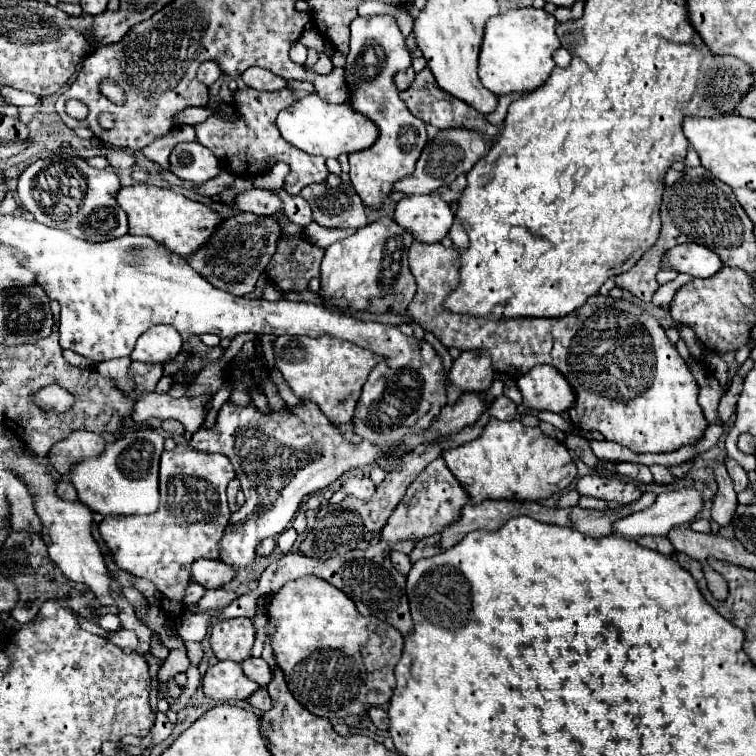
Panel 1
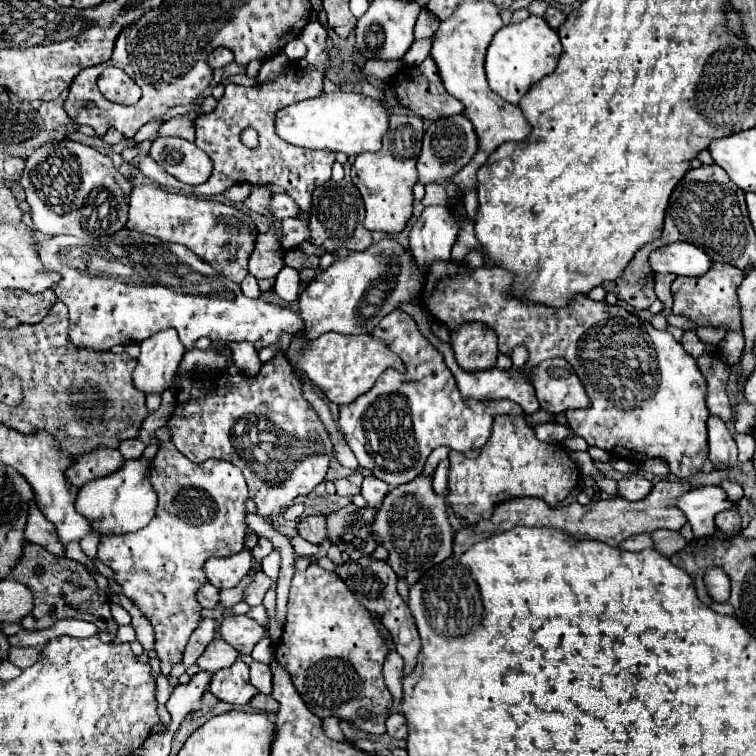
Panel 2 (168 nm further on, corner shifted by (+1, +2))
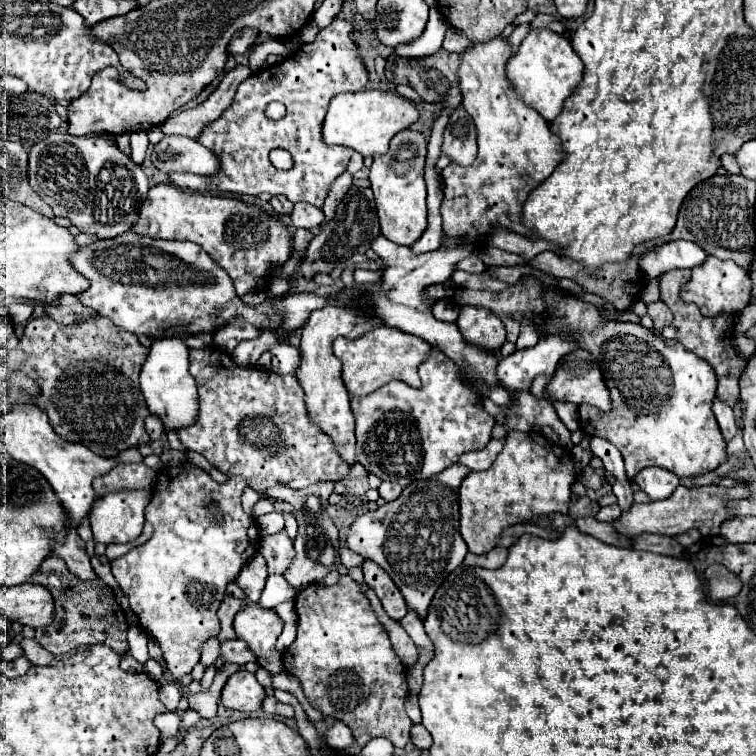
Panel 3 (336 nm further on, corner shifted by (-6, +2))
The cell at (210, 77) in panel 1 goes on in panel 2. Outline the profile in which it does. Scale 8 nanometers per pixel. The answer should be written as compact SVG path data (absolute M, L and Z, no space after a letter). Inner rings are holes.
M220 47L220 49L212 51L212 53L210 53L210 59L208 59L208 63L210 63L212 69L226 67L226 65L232 63L232 61L234 61L234 53L232 53L230 49L226 49L226 47Z

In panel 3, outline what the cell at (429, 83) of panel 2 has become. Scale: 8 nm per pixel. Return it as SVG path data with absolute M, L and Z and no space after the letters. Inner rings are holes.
M445 49L437 51L431 57L423 57L423 59L405 59L405 57L397 57L393 53L393 57L387 59L387 79L397 83L405 83L409 87L413 87L417 91L417 95L433 105L441 105L441 107L451 107L457 109L461 105L461 91L457 85L457 65L459 65L459 55L457 53L449 53Z

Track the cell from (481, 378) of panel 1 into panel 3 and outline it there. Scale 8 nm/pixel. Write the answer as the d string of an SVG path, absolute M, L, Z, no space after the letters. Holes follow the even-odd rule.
M463 307L457 327L469 345L477 345L485 351L499 351L505 343L505 327L501 325L501 319L481 307Z

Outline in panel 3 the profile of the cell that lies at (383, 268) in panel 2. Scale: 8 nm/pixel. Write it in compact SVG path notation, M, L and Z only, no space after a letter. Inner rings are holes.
M363 287L353 289L339 289L333 295L327 295L327 303L323 309L313 311L307 319L307 325L301 333L301 365L295 373L295 377L301 381L301 387L305 391L307 409L317 421L317 425L333 439L339 455L353 465L355 463L355 421L349 409L349 393L343 387L341 381L341 361L333 355L331 343L335 337L347 337L357 339L365 335L367 331L373 331L377 327L383 327L383 319L377 317L373 307L363 307L361 299L365 291ZM347 291L353 291L355 295L347 295Z

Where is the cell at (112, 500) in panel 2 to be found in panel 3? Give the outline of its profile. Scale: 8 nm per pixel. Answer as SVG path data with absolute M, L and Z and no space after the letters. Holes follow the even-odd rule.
M151 489L109 491L105 493L105 497L99 497L89 511L89 525L91 525L95 541L105 543L105 545L135 541L143 531L145 507L149 505L149 499L151 499Z

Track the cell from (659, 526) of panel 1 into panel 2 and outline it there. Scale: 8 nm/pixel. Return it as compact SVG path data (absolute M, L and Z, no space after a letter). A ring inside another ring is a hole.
M700 487L688 491L676 501L676 505L688 517L688 523L692 525L696 539L712 535L716 531L714 517L720 511L736 507L736 503L720 487Z

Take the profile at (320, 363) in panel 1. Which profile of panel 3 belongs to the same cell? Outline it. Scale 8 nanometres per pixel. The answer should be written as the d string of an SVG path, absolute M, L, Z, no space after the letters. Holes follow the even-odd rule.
M379 327L359 339L337 337L333 341L333 353L343 363L341 379L345 389L351 397L357 397L369 395L393 379L401 379L411 387L419 387L421 381L417 375L417 367L421 361L425 361L425 355L429 355L429 343L391 327Z

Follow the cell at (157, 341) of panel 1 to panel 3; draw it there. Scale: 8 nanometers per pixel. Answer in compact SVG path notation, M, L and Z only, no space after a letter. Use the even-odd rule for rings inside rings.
M163 337L153 341L147 361L139 375L139 385L147 407L151 413L163 419L163 425L171 431L177 427L187 427L197 419L197 385L187 371L189 367L189 347L179 337Z

